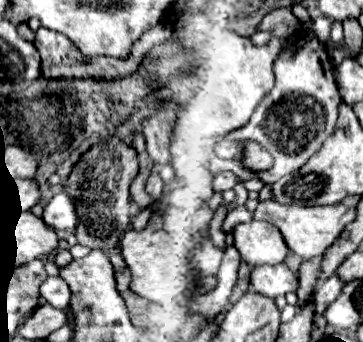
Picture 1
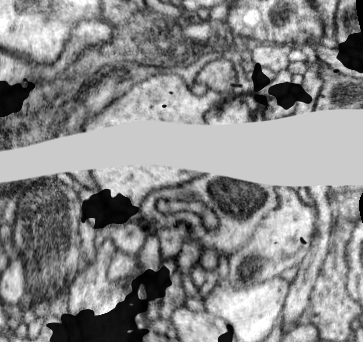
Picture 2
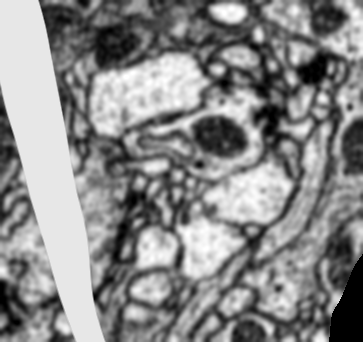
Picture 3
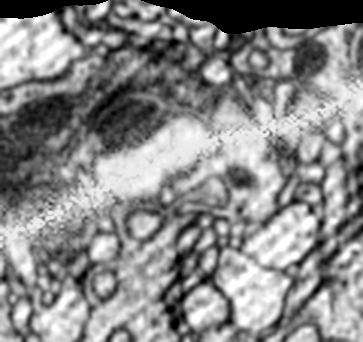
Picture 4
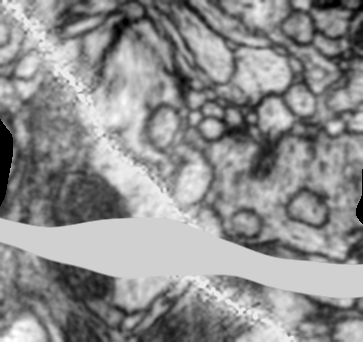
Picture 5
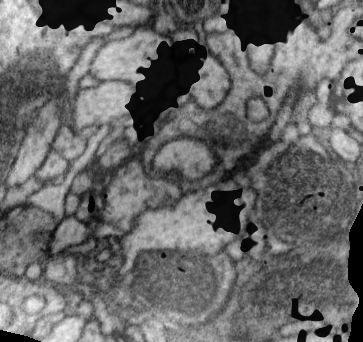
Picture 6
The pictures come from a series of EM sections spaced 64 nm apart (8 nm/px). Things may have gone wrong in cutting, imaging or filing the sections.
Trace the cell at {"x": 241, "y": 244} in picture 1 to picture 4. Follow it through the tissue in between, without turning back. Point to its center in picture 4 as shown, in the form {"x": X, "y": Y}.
{"x": 205, "y": 306}

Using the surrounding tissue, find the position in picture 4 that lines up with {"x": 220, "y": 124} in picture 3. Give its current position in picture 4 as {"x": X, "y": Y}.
{"x": 246, "y": 169}

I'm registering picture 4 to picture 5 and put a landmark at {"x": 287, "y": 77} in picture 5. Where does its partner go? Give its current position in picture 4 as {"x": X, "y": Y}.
{"x": 242, "y": 327}

